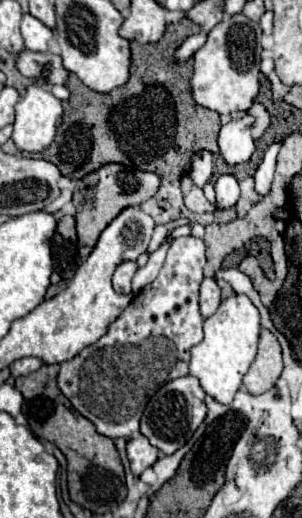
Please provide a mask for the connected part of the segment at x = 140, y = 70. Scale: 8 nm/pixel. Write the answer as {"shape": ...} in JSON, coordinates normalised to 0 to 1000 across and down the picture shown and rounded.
{"shape":[[[603,37],[556,48],[550,71],[510,87],[437,79],[430,156],[377,180],[305,180],[272,164],[272,156],[232,145],[219,156],[232,191],[205,195],[212,234],[192,245],[172,280],[126,295],[126,303],[192,319],[199,334],[245,349],[351,315],[397,315],[437,326],[503,330],[536,346],[583,353],[629,330],[636,299],[656,288],[722,295],[715,261],[728,253],[728,226],[689,210],[656,210],[656,203],[629,195],[636,114],[596,122],[576,110],[603,79],[642,64],[662,64],[662,48],[629,37]]]}

